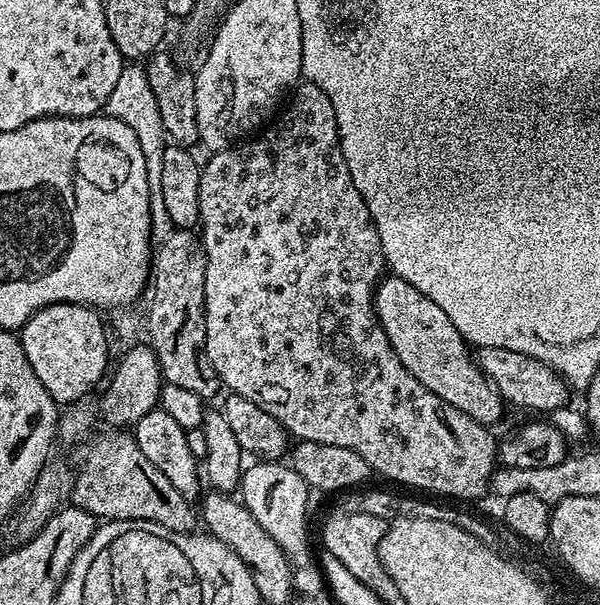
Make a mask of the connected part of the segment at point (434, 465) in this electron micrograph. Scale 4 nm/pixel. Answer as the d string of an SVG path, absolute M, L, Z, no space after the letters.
M308 82L298 83L292 89L291 99L264 131L236 146L224 148L222 152L214 152L208 158L210 160L203 164L199 178L199 235L207 254L205 345L207 358L211 358L211 366L215 366L215 374L222 385L229 388L232 395L247 398L255 402L255 406L267 410L267 414L271 414L271 418L279 421L290 437L298 441L310 440L355 450L370 464L377 476L386 476L409 488L422 488L425 494L438 492L441 496L454 496L457 500L477 500L484 492L488 493L493 473L499 464L499 444L496 439L493 441L489 433L492 431L486 425L475 422L475 418L467 418L463 410L455 410L455 406L431 394L431 390L427 390L423 382L419 382L419 378L415 378L415 374L411 374L411 370L399 362L395 350L391 350L391 342L387 342L387 334L379 322L377 311L373 309L375 285L382 279L387 265L379 234L367 210L367 202L363 194L355 190L355 182L351 182L351 170L347 170L341 139L337 137L335 106L331 106L331 98L327 98L319 86Z

